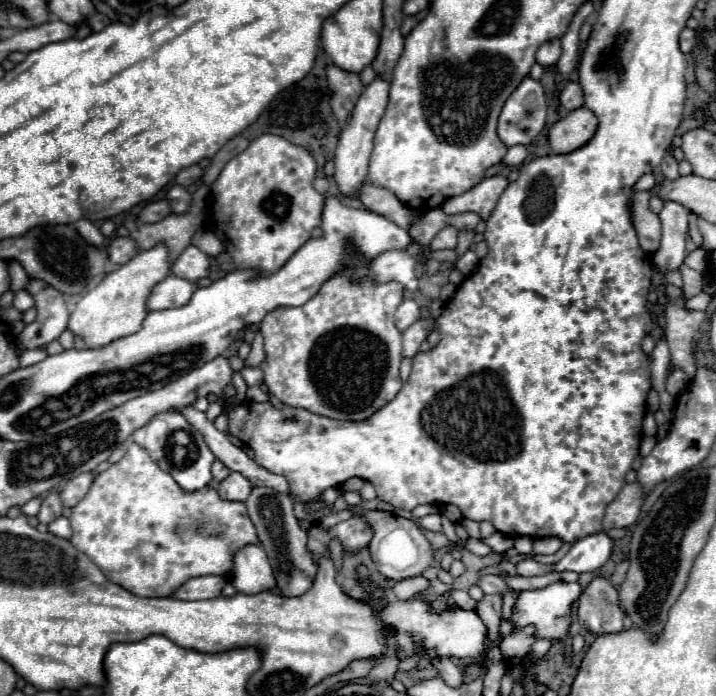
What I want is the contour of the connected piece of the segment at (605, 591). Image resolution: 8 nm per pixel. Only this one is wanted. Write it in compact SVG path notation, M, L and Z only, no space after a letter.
M595 575L577 599L579 623L599 635L623 629L623 611L619 607L617 589L603 575Z

